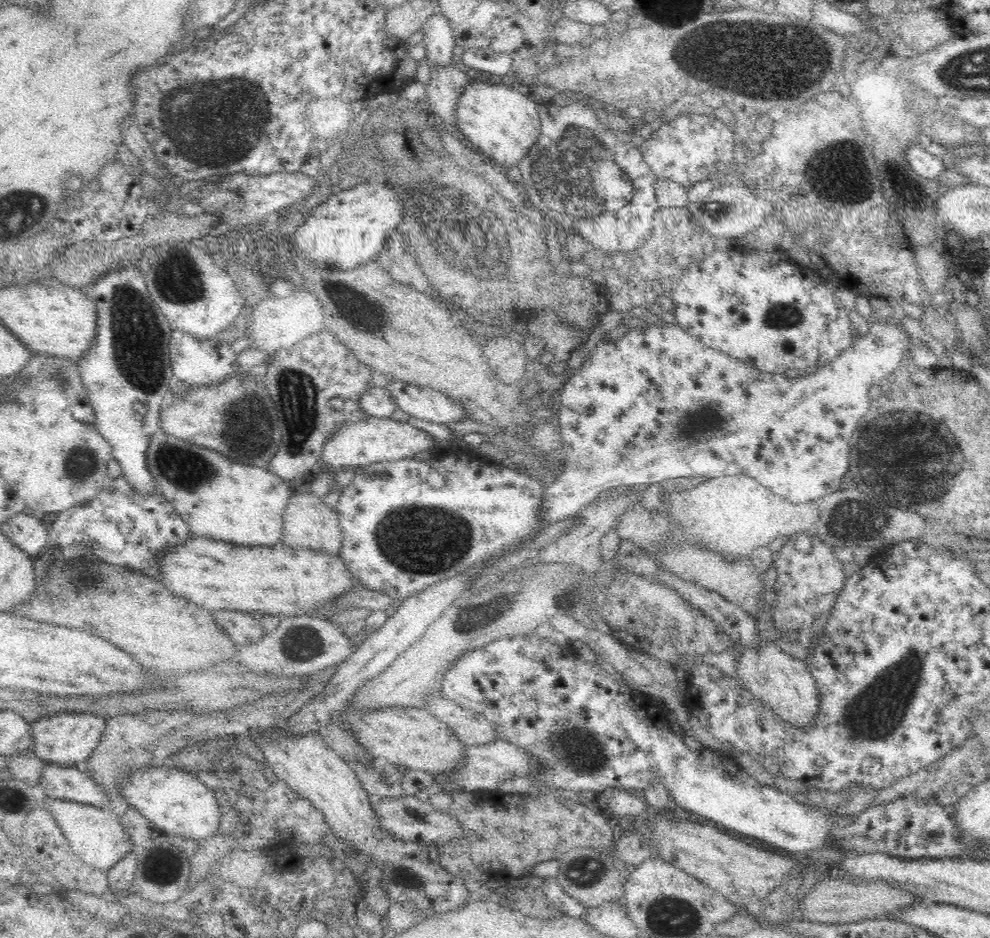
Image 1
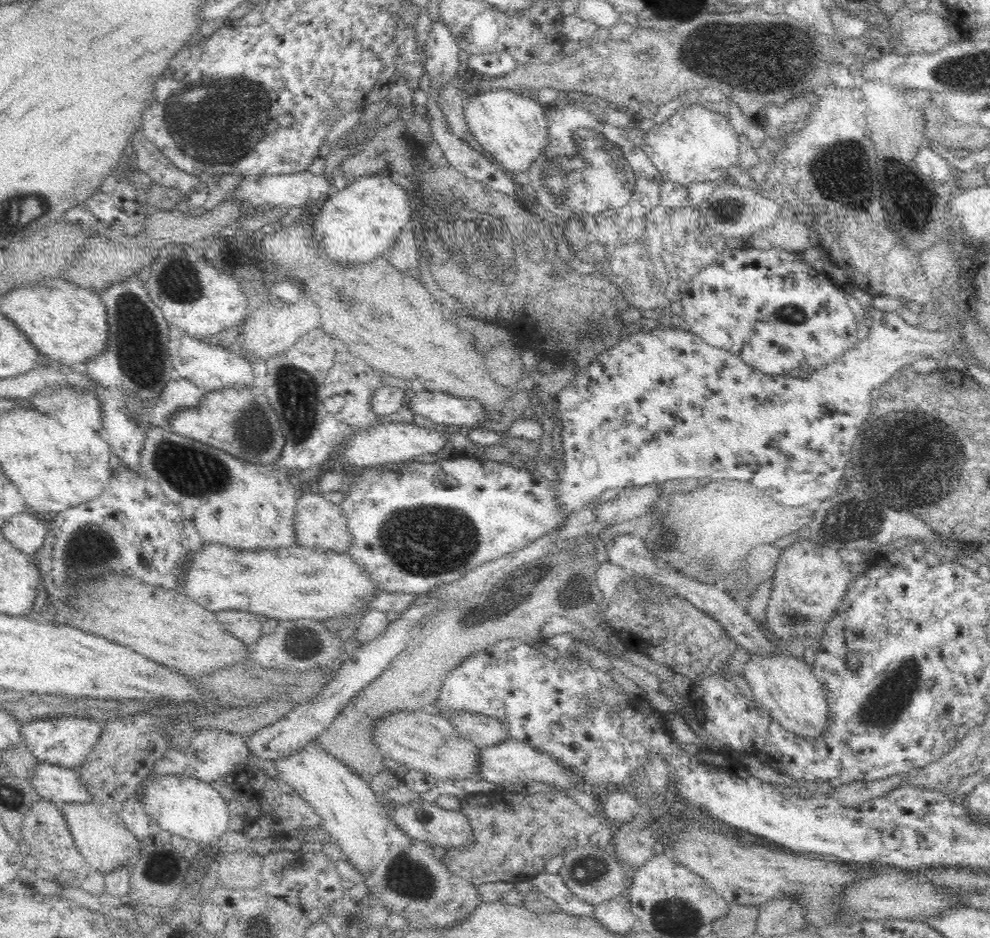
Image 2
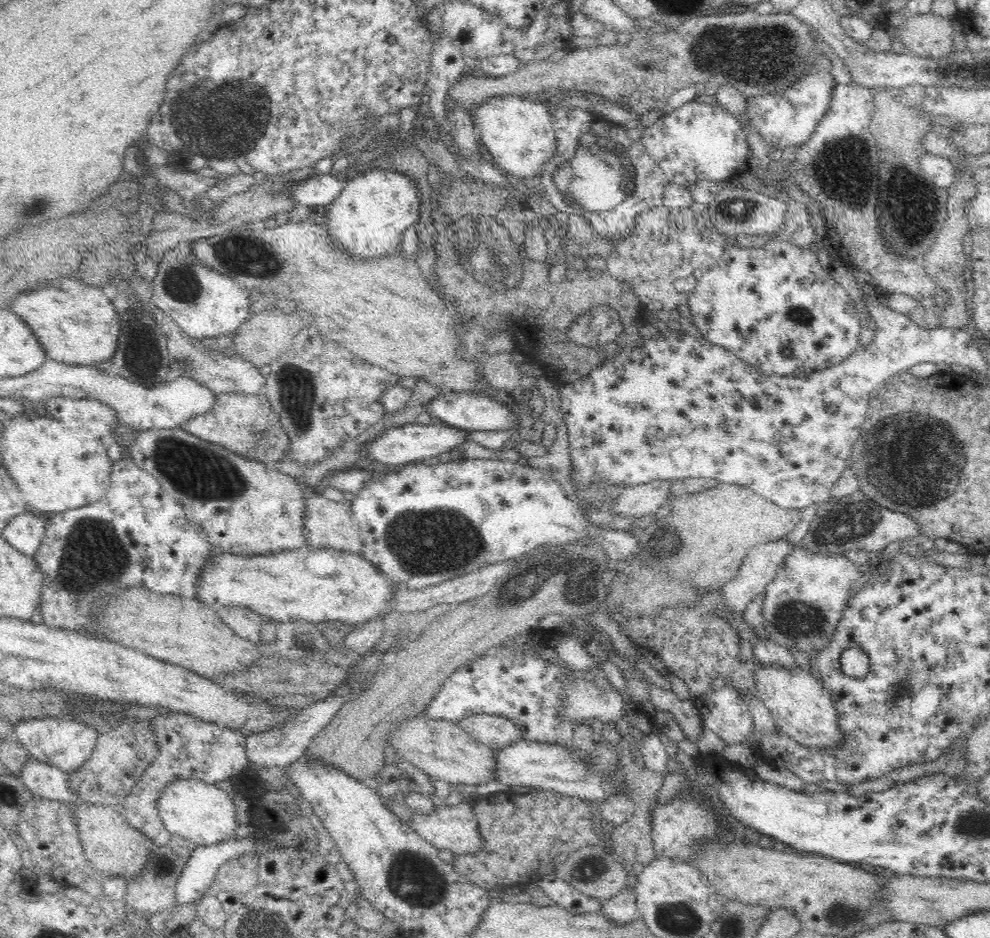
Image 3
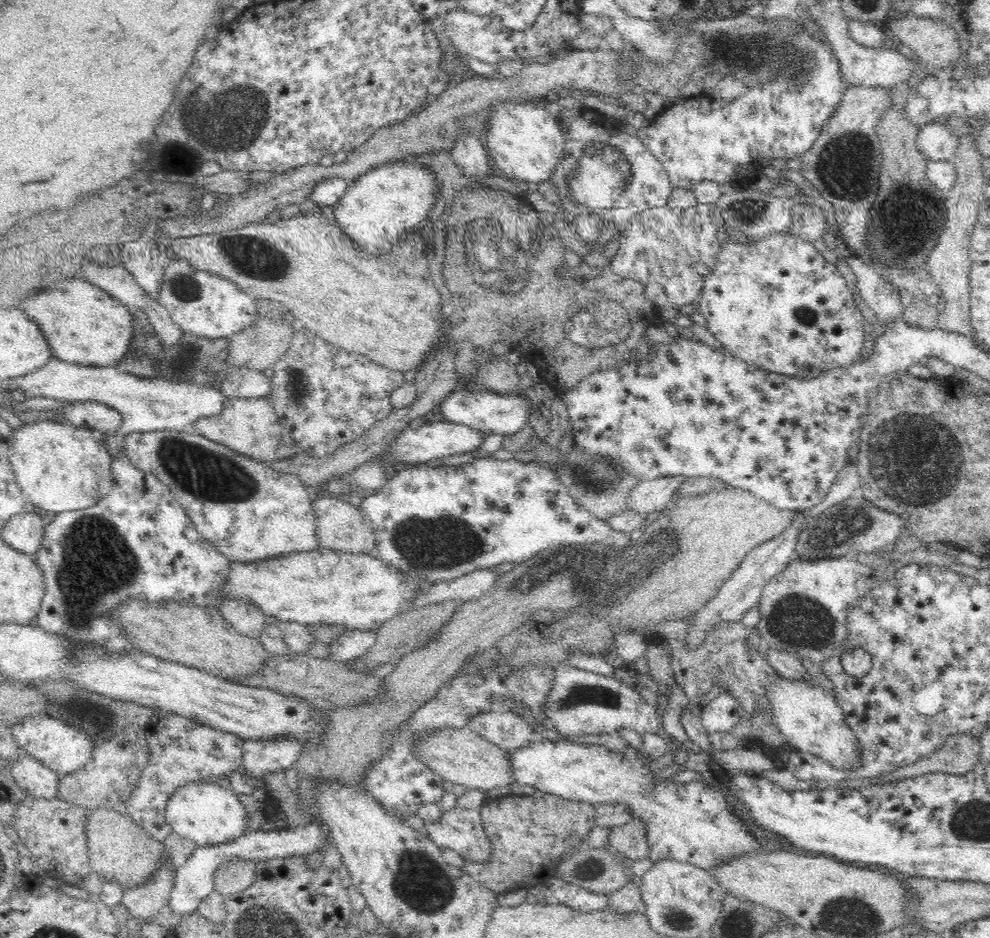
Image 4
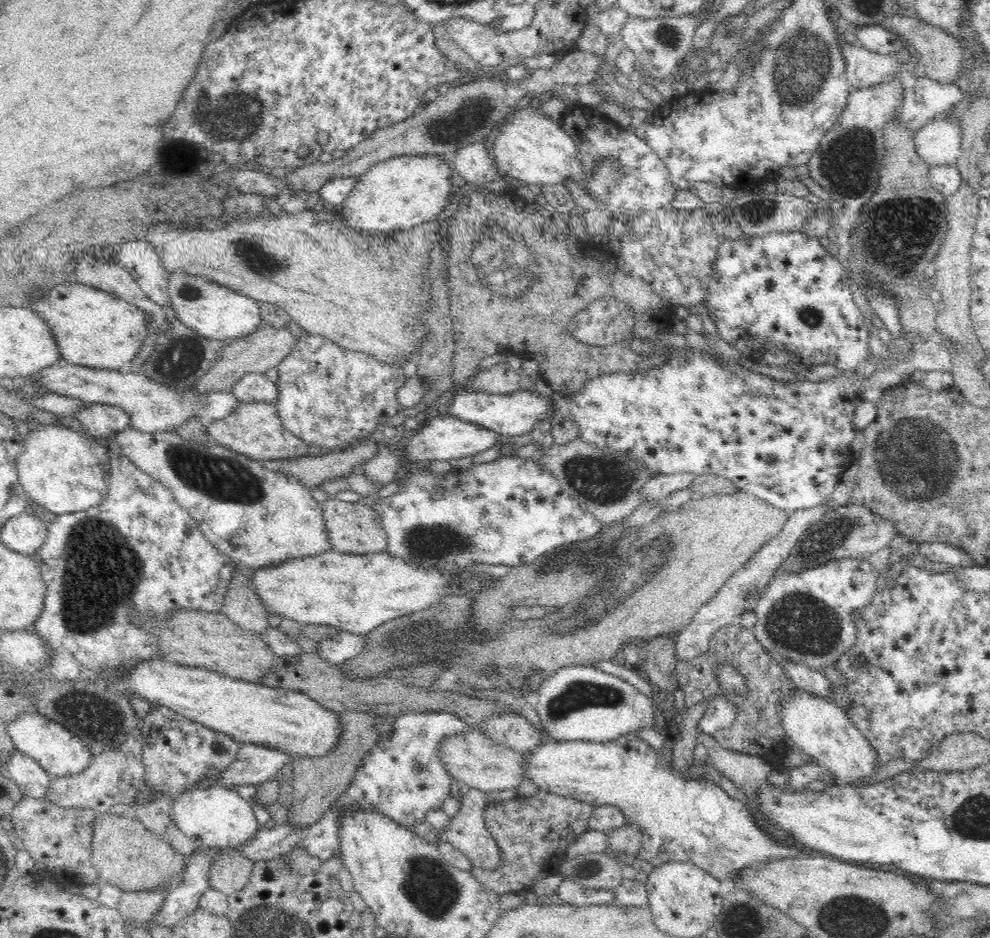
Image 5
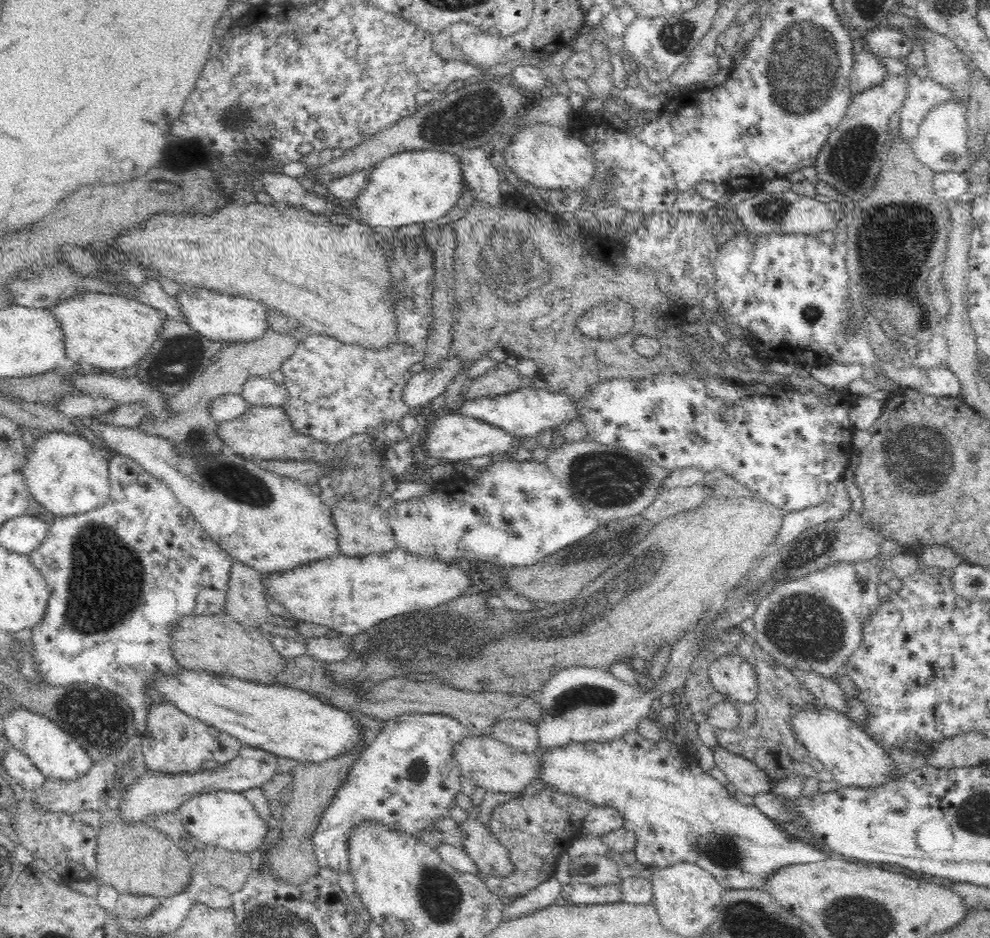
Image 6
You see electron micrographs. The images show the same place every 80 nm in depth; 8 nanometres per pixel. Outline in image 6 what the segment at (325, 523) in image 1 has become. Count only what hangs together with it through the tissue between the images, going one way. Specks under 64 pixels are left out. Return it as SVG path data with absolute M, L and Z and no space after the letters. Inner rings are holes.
M342 499L331 506L331 513L337 532L339 532L339 552L349 557L363 557L369 554L387 553L396 549L389 516L382 506L376 506L360 499L347 501Z

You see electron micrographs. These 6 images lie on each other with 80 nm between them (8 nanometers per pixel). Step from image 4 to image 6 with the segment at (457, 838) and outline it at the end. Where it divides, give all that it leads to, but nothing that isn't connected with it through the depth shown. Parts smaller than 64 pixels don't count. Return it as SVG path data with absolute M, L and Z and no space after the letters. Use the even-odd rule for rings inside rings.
M477 786L471 795L473 809L467 812L465 822L459 824L463 836L463 849L477 864L485 877L504 878L514 870L508 849L502 846L498 839L478 819L480 804L487 791Z

